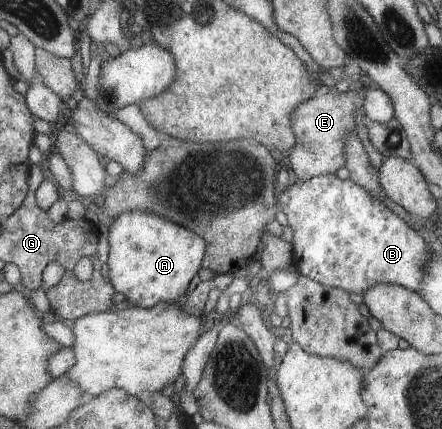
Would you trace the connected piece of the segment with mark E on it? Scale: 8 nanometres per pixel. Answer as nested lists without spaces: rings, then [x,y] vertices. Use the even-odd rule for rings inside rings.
[[[365,88],[347,90],[336,94],[313,96],[293,109],[293,133],[297,133],[297,145],[287,152],[290,170],[298,180],[308,180],[319,174],[333,174],[344,166],[344,137],[355,131],[353,115],[364,103]]]

